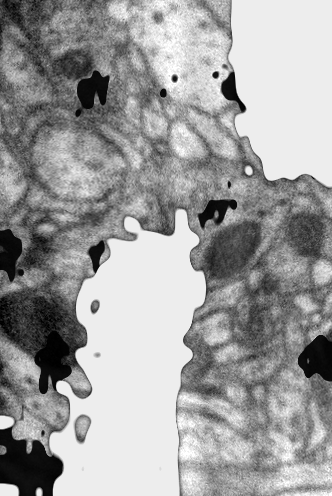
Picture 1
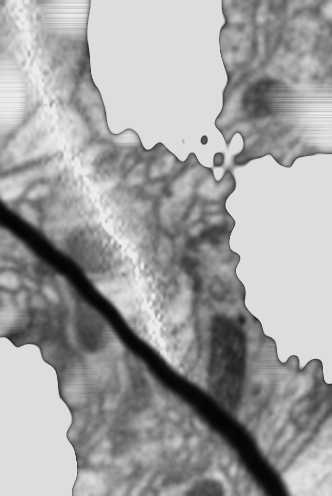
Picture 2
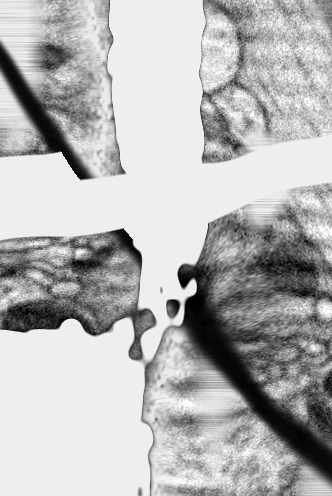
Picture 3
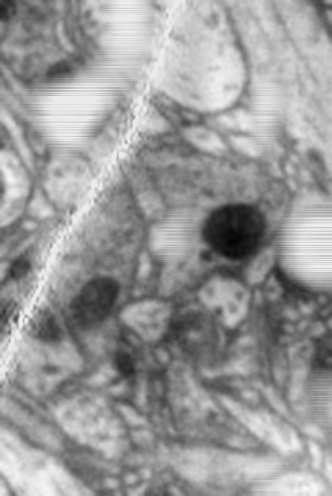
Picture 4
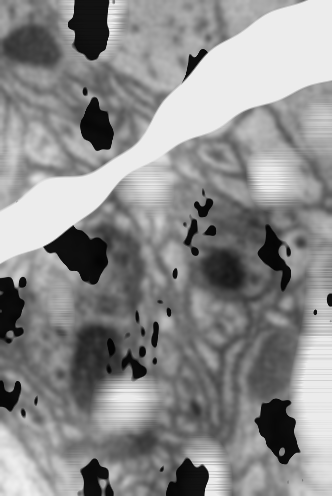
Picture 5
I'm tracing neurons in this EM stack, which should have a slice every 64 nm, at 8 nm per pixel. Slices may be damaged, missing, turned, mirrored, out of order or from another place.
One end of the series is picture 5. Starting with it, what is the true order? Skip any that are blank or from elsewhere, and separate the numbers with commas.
5, 2, 4, 1, 3

